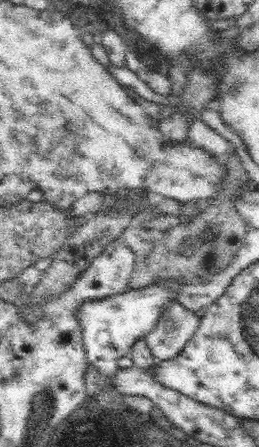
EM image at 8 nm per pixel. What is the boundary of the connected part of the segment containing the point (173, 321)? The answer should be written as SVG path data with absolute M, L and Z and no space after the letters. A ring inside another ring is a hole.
M169 299L158 311L157 319L145 339L155 360L175 357L180 349L191 339L200 324L195 311Z

